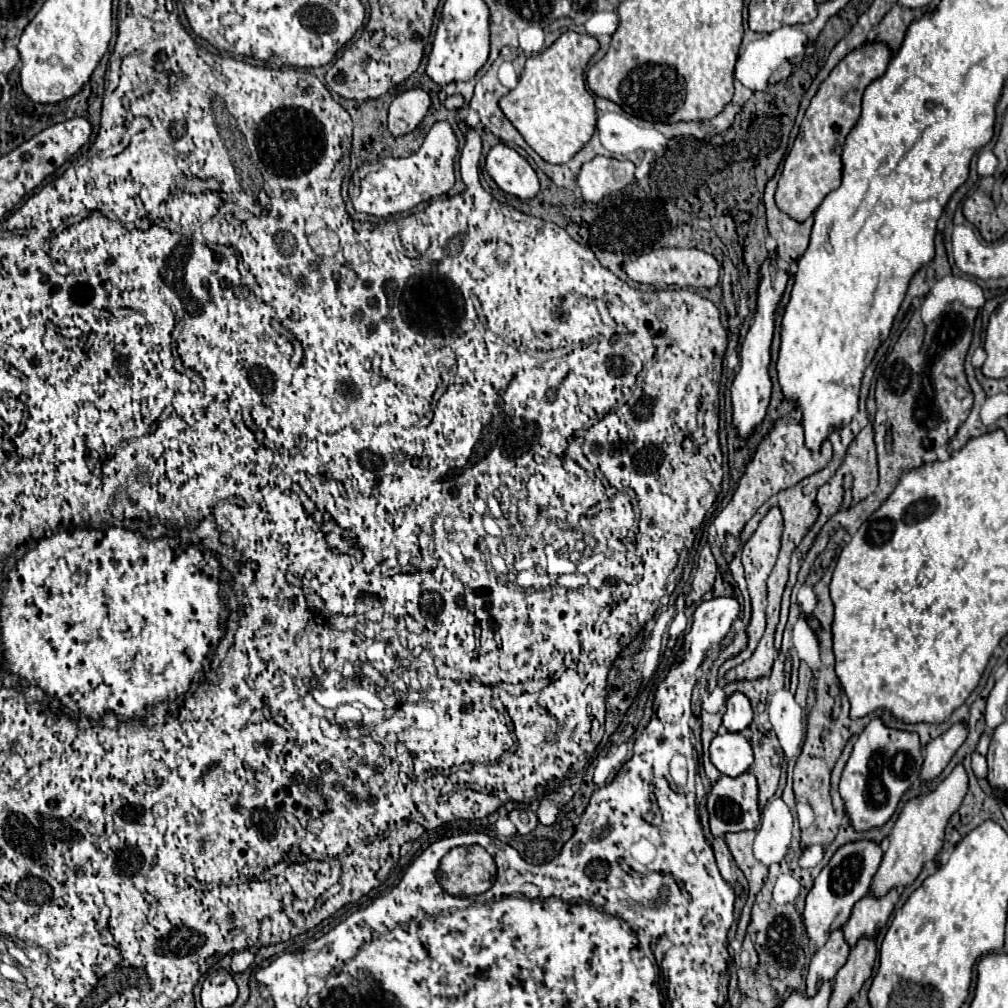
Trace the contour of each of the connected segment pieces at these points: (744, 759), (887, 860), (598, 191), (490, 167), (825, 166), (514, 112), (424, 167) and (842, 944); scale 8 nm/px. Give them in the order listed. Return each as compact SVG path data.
M721 730L711 742L711 762L725 776L741 776L753 764L753 750L743 734Z
M959 762L951 774L929 794L921 794L911 798L901 816L897 818L893 832L889 836L889 848L883 854L883 862L875 874L875 880L871 884L871 892L875 896L883 896L891 888L905 888L909 886L921 872L923 864L933 860L937 852L943 848L943 836L945 836L945 826L949 818L959 810L965 794L969 788L969 778L965 772L965 766Z
M595 156L581 168L577 184L585 202L599 202L601 198L625 188L633 180L635 164L631 160Z
M499 142L487 156L487 172L503 192L529 200L539 192L539 178L531 164L511 146Z
M873 42L847 54L831 74L821 82L819 92L813 96L805 118L801 122L795 144L785 160L777 190L775 204L781 212L797 222L805 222L823 198L837 190L841 184L841 148L845 136L857 124L861 114L861 96L865 88L885 74L893 52L883 42Z
M561 34L545 52L527 58L517 88L499 102L525 142L549 164L569 162L595 132L595 100L585 88L583 70L597 50L599 42L589 34Z
M447 120L435 122L425 136L421 150L407 158L383 158L375 164L367 164L361 170L361 192L353 198L353 206L359 212L388 218L399 212L411 210L421 202L449 192L455 184L455 156L459 140Z
M841 928L833 930L827 944L821 946L811 958L809 972L807 972L807 996L813 996L813 992L817 992L821 982L833 980L837 970L845 964L849 950L851 946L845 940L843 930Z

